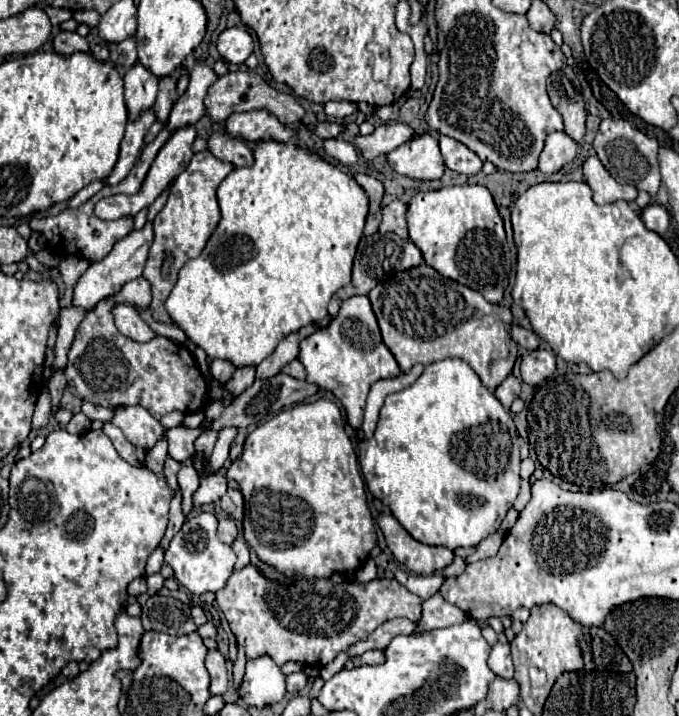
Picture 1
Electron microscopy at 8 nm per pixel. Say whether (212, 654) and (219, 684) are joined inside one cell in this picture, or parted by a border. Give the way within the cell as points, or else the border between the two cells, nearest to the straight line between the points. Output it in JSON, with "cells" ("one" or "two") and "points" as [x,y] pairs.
{"cells":"one","points":[[222,681]]}

